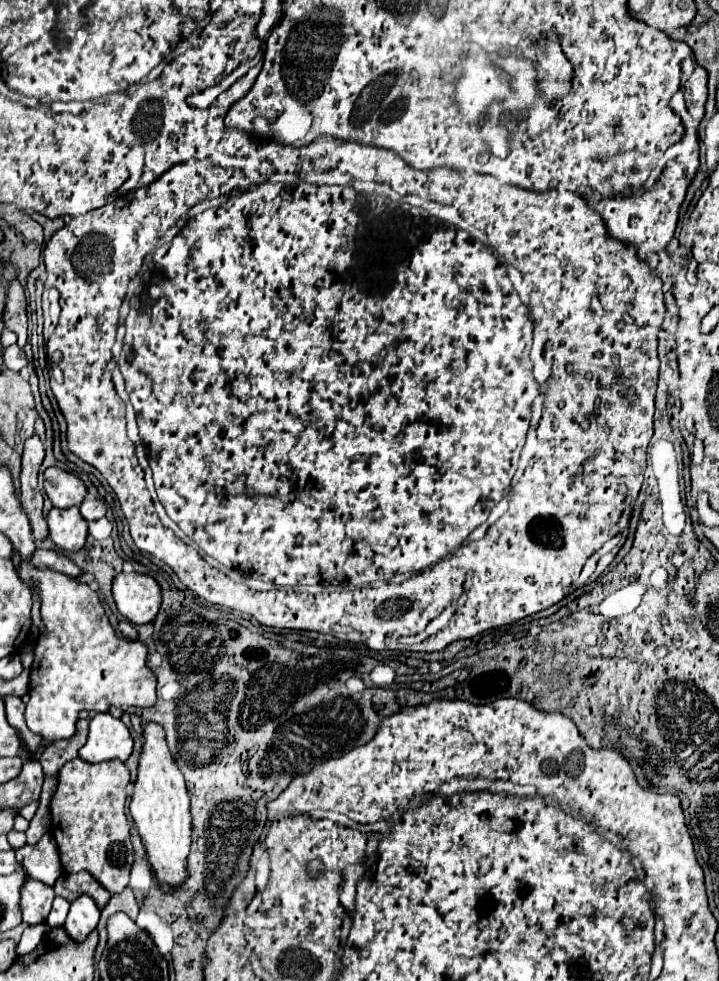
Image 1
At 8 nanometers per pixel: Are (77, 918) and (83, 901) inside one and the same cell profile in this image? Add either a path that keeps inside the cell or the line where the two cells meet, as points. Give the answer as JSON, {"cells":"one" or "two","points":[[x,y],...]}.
{"cells":"one","points":[[79,908]]}

